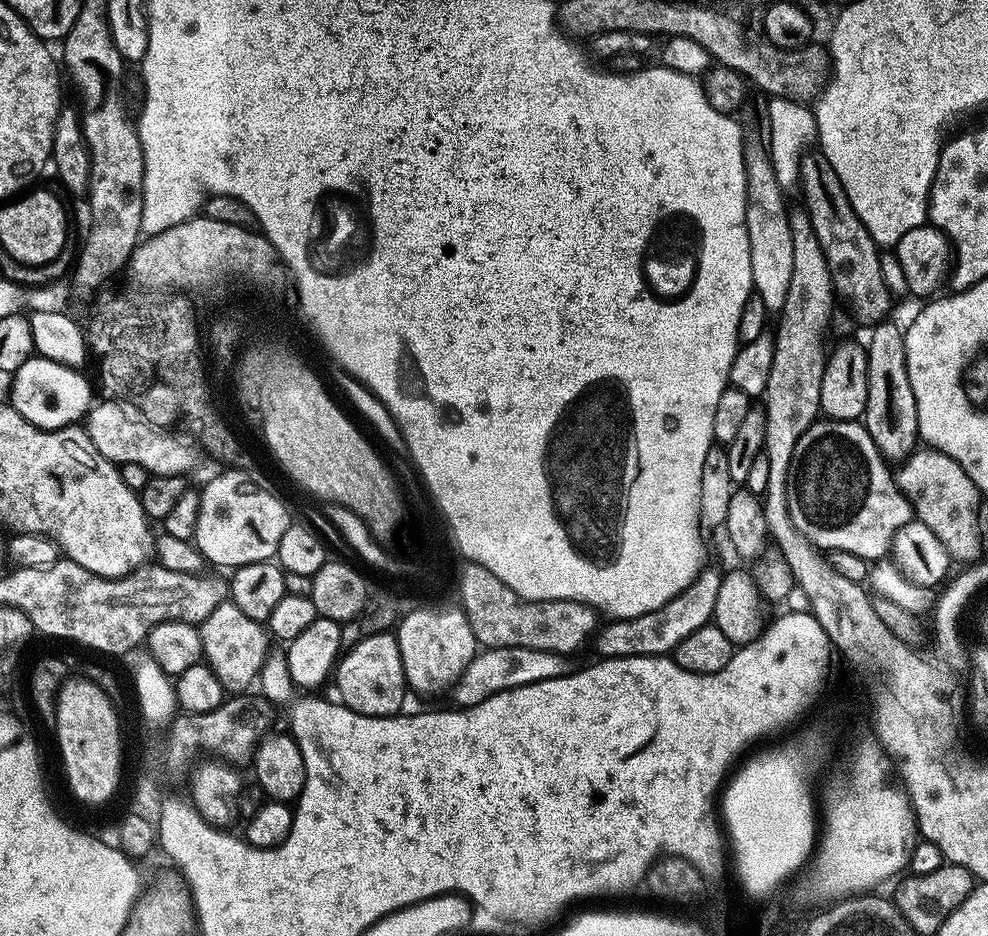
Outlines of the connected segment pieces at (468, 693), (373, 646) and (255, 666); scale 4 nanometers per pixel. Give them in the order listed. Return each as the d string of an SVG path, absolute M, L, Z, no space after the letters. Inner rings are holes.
M484 648L477 651L475 658L466 666L466 670L456 683L455 703L461 708L486 702L499 692L505 692L518 686L530 686L534 682L546 682L559 676L567 676L570 671L568 656L559 656L556 652L530 650L529 648Z
M391 631L367 636L341 655L335 669L339 703L367 716L395 716L401 711L406 693L402 654Z
M231 602L220 604L212 614L199 625L202 646L204 647L203 659L208 667L214 670L214 674L222 682L222 686L229 693L240 694L252 683L257 683L264 659L270 651L269 633L261 621L254 618L246 618L242 610Z

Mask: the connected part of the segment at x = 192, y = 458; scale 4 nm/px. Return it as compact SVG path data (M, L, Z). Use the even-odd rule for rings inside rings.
M101 399L88 409L86 431L90 442L98 446L98 454L117 466L126 462L138 462L138 466L142 466L153 476L184 476L191 468L195 469L200 464L197 454L192 452L190 446L172 441L171 437L160 436L143 419L131 420L124 416L120 406L122 404L119 399Z

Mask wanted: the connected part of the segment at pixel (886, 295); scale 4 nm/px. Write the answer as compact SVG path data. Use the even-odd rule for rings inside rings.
M819 150L809 151L800 159L798 188L804 191L803 207L814 226L814 234L818 234L818 242L822 242L822 254L826 254L837 297L848 303L858 323L867 326L881 323L887 317L884 315L888 307L894 303L886 282L882 282L881 249L870 238L866 226L862 226L858 214L854 214L854 206L850 206L850 198L846 198L846 190L842 190L842 182L838 182L834 166L826 162Z

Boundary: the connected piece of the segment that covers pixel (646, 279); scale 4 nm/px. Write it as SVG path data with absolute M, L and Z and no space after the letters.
M672 208L672 212L660 212L660 216L652 216L652 225L648 228L648 236L644 236L644 244L640 244L640 284L644 284L644 292L648 292L648 300L656 300L663 308L672 308L672 304L684 304L688 296L693 296L700 285L700 268L704 268L704 224L692 216L692 212L683 212L681 208Z

